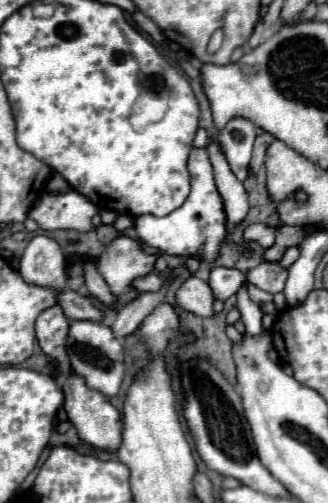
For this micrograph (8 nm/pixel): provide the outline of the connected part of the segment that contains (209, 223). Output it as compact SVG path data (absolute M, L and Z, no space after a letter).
M191 149L189 173L191 173L191 193L185 199L185 203L165 217L155 217L155 215L135 217L135 231L143 243L163 253L179 255L179 257L199 255L201 259L213 261L225 237L225 211L223 211L221 195L215 187L213 167L207 149Z

